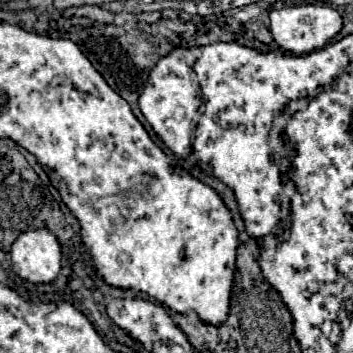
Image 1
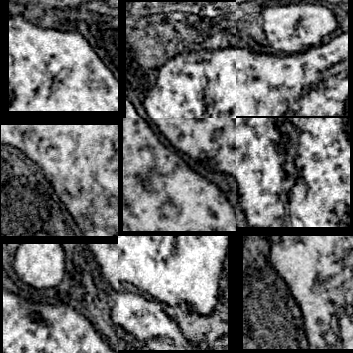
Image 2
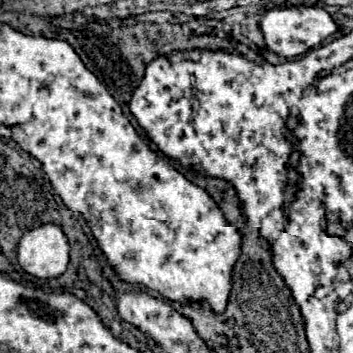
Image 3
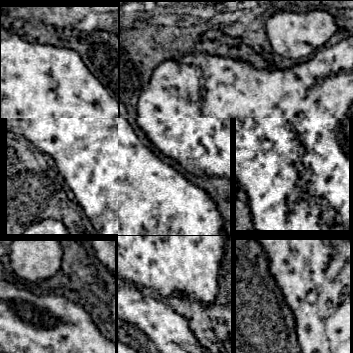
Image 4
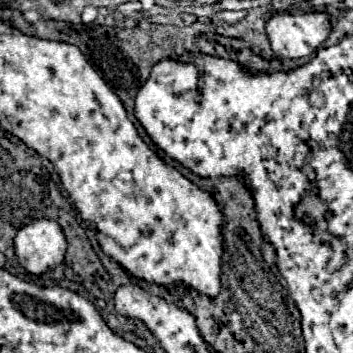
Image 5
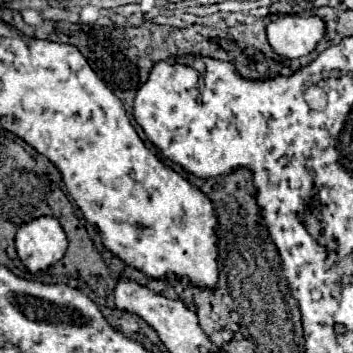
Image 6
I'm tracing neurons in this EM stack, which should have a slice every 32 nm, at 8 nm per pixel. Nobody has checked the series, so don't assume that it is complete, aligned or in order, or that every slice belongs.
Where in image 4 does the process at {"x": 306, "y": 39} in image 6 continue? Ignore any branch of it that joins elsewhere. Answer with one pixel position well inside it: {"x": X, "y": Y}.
{"x": 294, "y": 35}

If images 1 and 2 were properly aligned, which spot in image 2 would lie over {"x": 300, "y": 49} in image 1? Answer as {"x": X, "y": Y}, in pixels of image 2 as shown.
{"x": 294, "y": 47}

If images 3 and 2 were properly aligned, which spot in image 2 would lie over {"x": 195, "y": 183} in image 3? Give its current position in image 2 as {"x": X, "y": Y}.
{"x": 206, "y": 178}

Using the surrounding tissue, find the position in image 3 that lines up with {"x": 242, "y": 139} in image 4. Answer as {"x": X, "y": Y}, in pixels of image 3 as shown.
{"x": 240, "y": 145}

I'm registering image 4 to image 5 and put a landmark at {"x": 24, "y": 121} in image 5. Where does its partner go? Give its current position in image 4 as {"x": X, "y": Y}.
{"x": 30, "y": 119}

